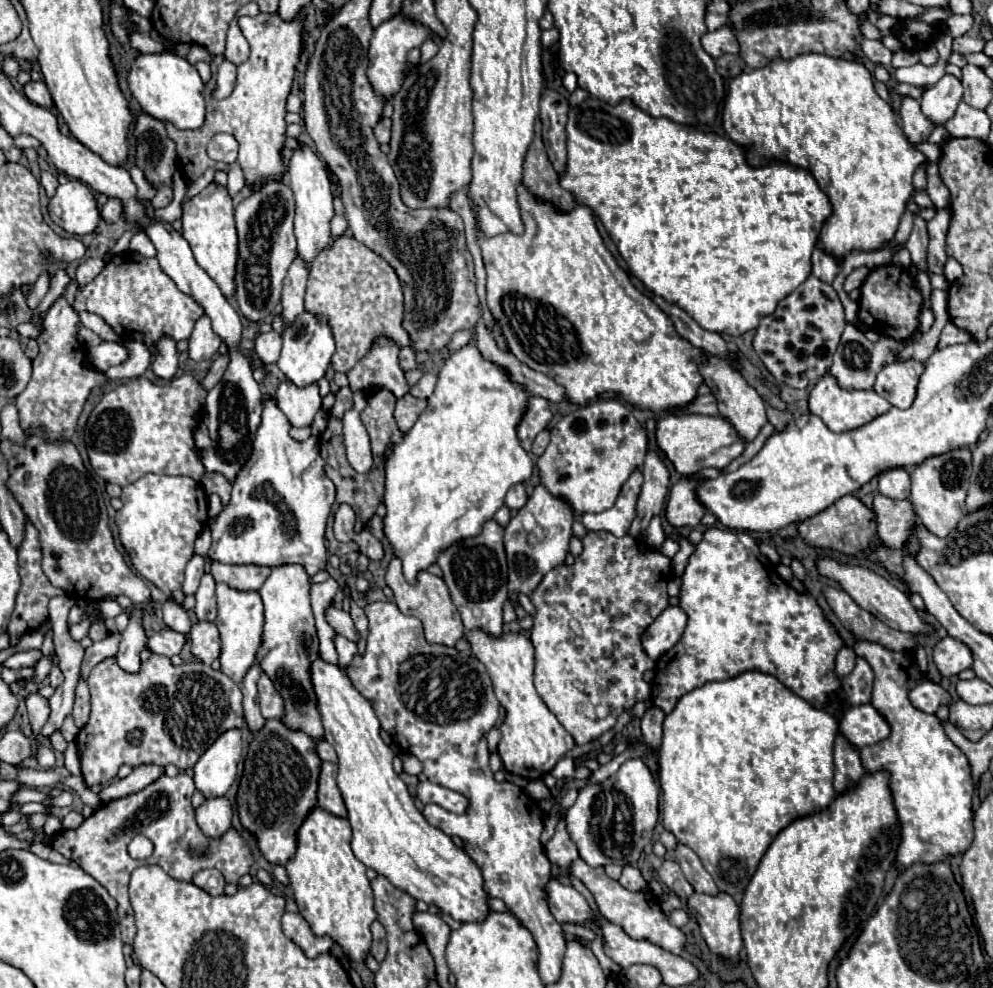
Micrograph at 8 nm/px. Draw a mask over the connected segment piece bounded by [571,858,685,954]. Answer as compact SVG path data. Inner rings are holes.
M577 858L573 864L571 864L571 876L579 878L587 888L589 892L593 894L597 906L599 906L599 912L613 924L621 926L633 940L649 940L657 946L661 946L663 950L669 950L673 954L681 954L683 952L683 946L685 946L685 934L673 926L665 914L661 912L659 908L659 902L655 898L653 892L649 890L643 890L643 892L629 892L625 890L617 880L611 880L607 874L605 874L605 868L599 866L599 868L591 868L583 858Z

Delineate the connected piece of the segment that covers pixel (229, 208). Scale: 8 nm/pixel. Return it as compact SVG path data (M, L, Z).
M211 182L197 196L183 204L183 238L189 242L197 264L217 282L225 296L235 292L235 264L237 264L237 232L233 220L233 200L225 186Z

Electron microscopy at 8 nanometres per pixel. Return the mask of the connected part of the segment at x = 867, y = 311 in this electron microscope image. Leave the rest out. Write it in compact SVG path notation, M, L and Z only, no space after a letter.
M885 264L877 266L869 272L861 286L861 298L859 298L859 322L867 328L873 328L877 332L883 332L895 340L909 340L919 330L919 314L921 314L923 296L917 286L915 276L909 272L909 268L897 266L897 264Z

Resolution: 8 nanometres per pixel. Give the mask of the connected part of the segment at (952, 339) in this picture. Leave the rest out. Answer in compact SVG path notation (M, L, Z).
M947 322L947 326L943 328L943 334L941 334L939 346L949 346L949 344L967 344L969 340L971 340L971 336L969 336L965 330L953 326L953 322Z

